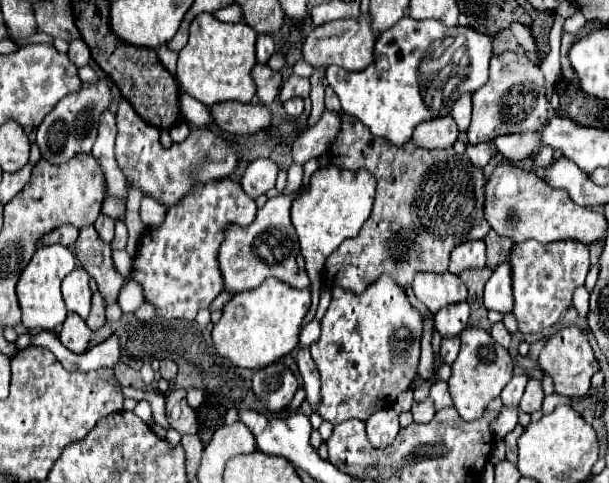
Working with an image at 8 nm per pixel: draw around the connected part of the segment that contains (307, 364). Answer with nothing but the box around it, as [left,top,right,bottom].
[296,348,320,411]

